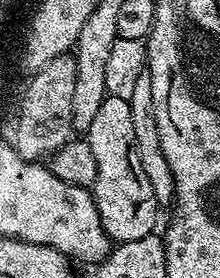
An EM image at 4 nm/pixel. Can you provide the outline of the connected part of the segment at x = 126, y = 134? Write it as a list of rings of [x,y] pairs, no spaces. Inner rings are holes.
[[[105,96],[102,107],[98,107],[94,119],[90,119],[86,140],[94,153],[94,163],[98,165],[98,175],[90,190],[101,217],[101,226],[110,241],[130,243],[134,239],[153,236],[158,202],[154,187],[150,187],[150,179],[146,179],[146,171],[142,171],[142,162],[138,160],[130,103],[126,99]]]

